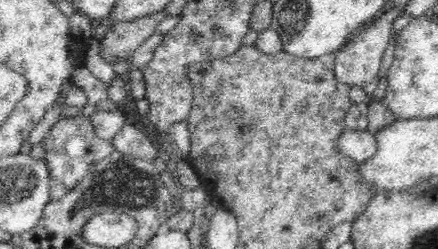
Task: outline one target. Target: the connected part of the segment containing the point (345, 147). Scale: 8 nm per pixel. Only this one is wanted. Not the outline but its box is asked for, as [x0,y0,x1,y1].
[336,128,377,163]

